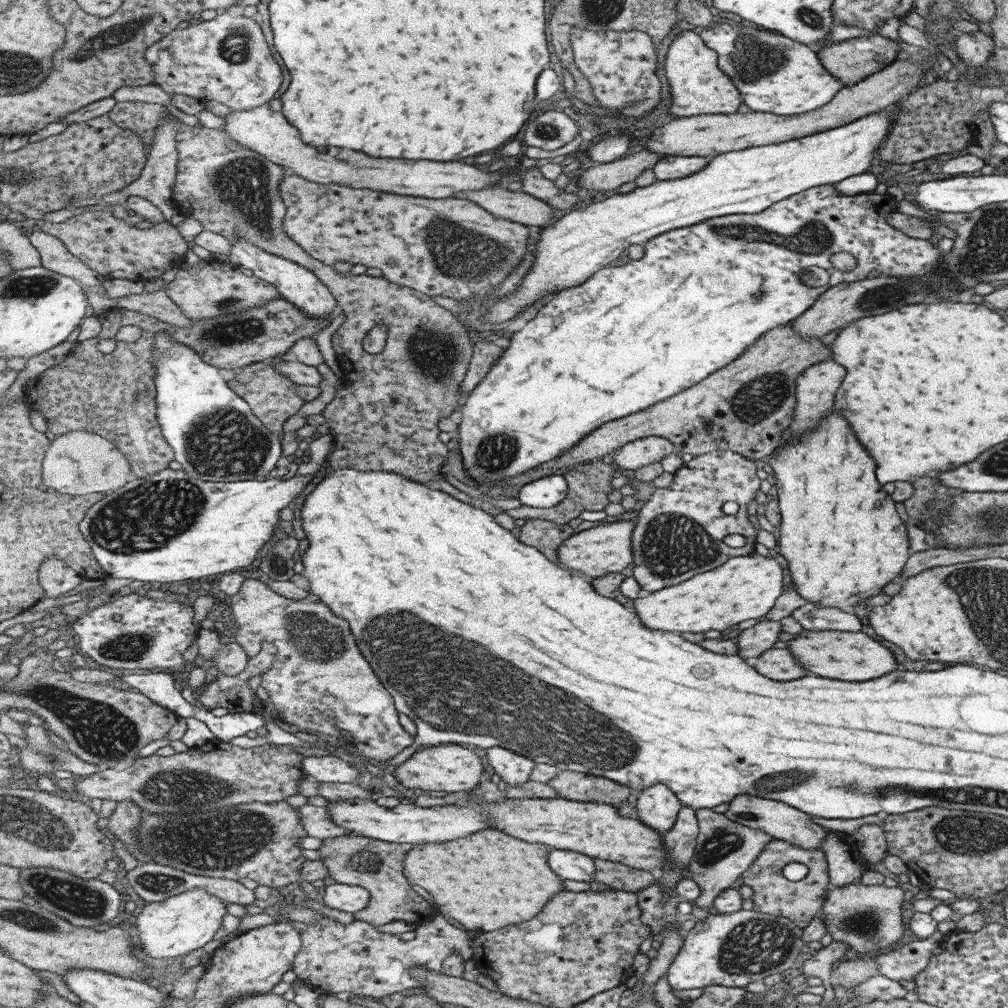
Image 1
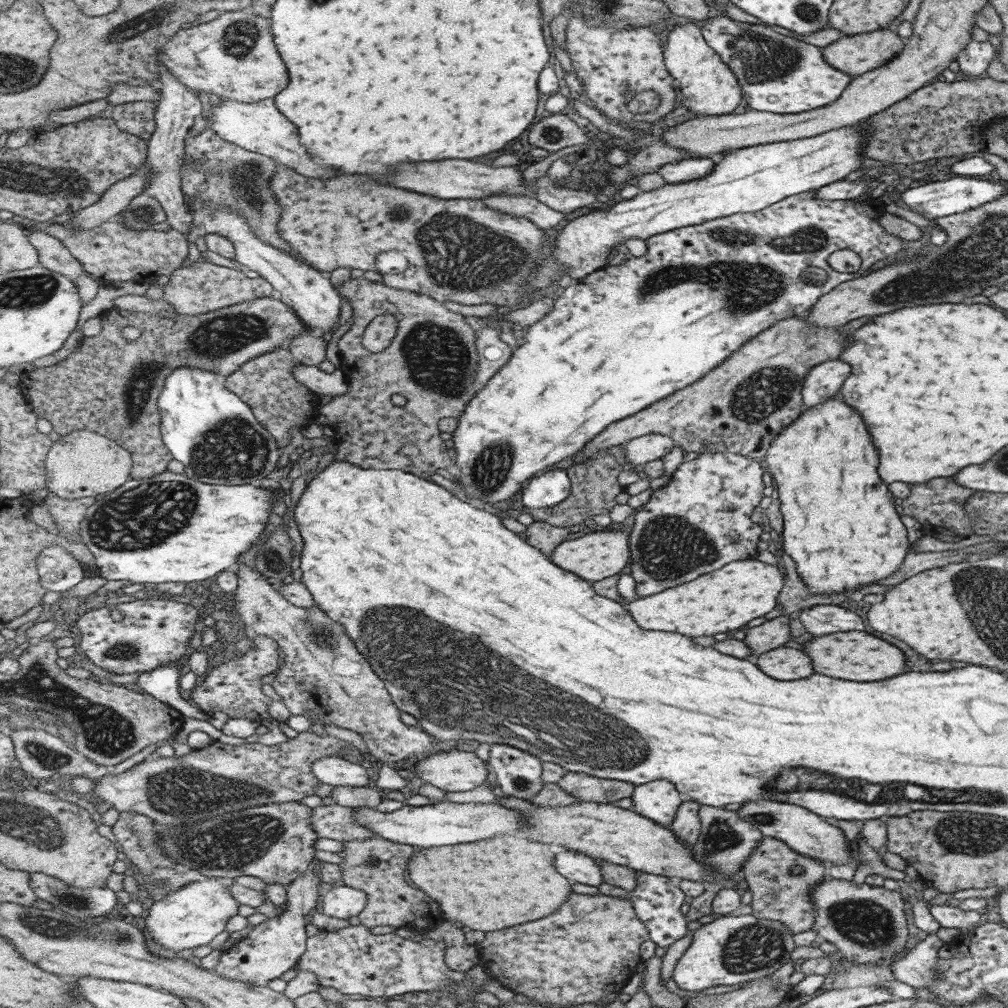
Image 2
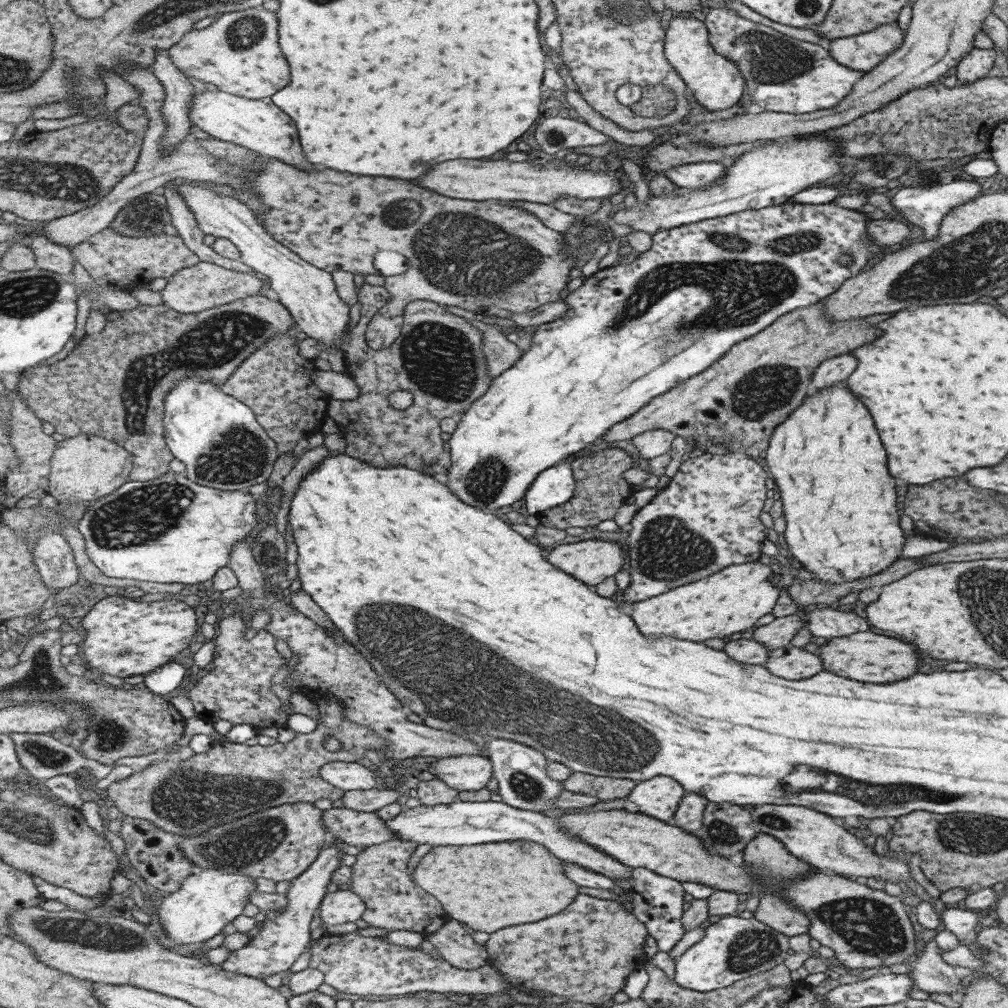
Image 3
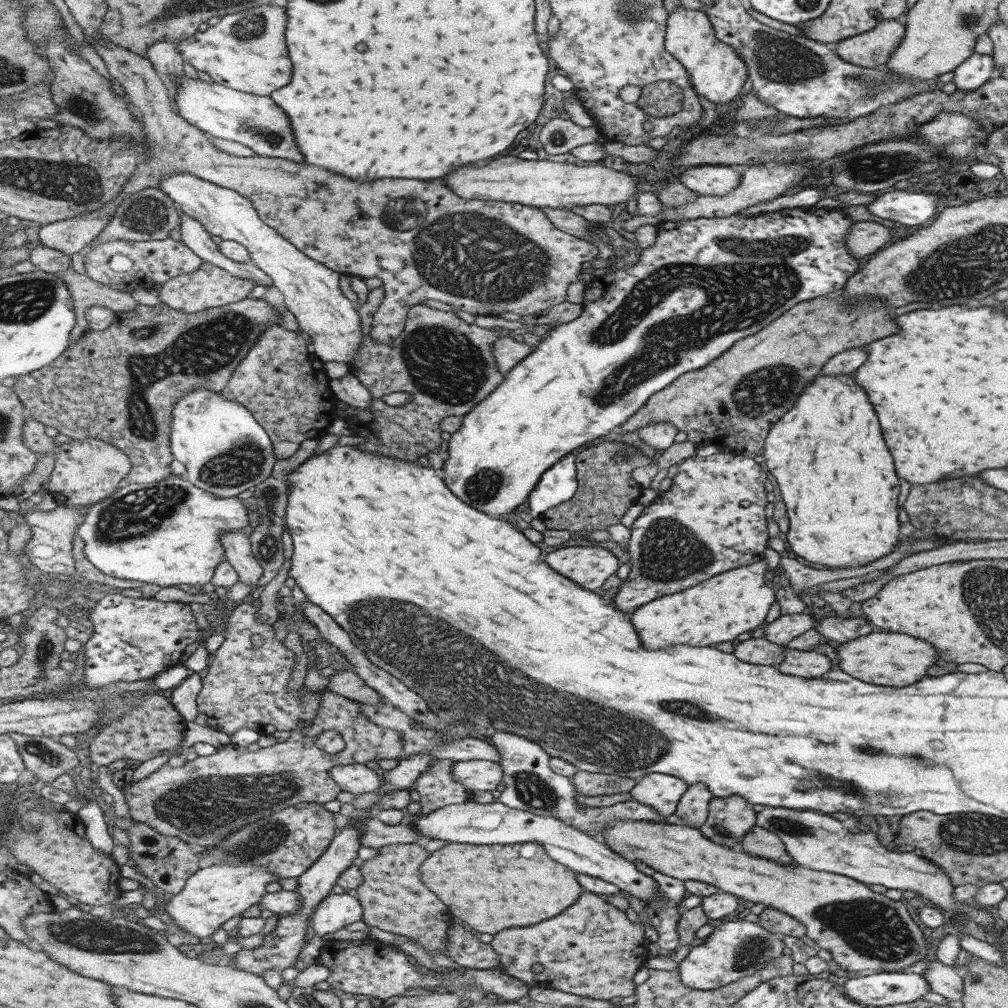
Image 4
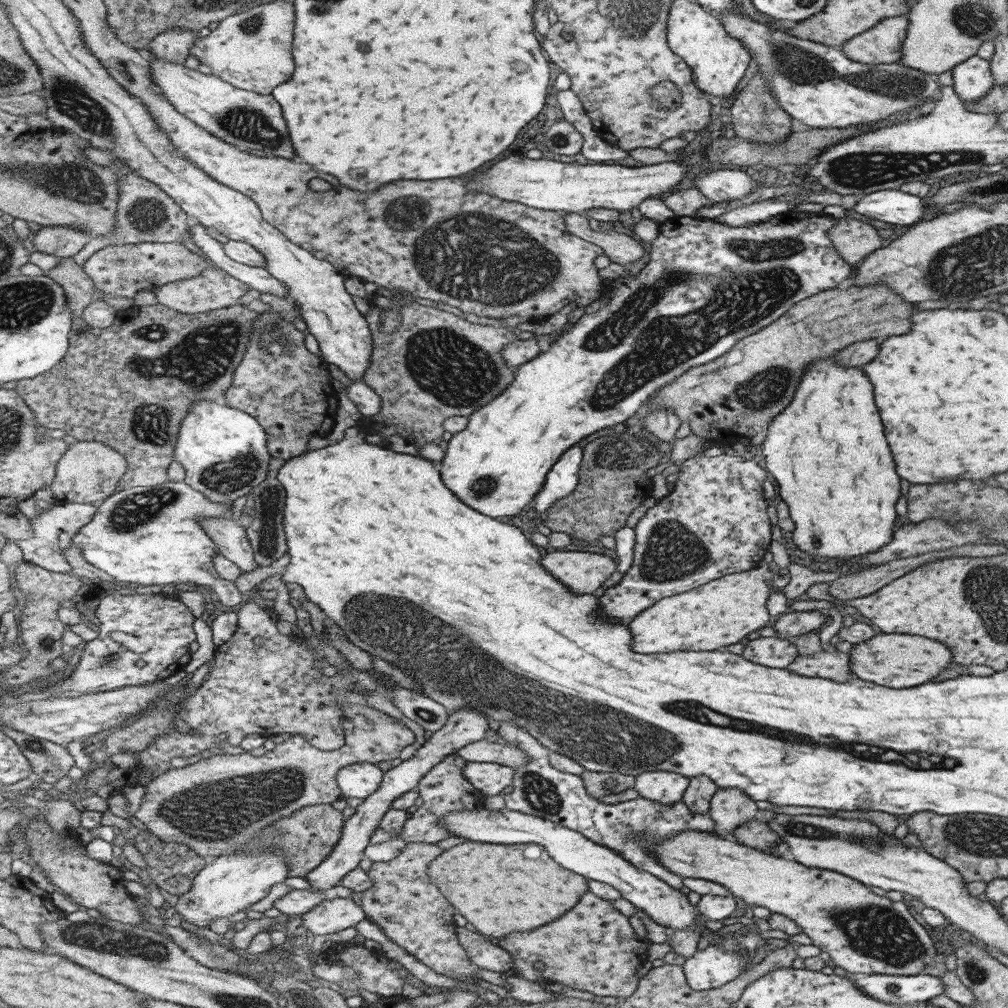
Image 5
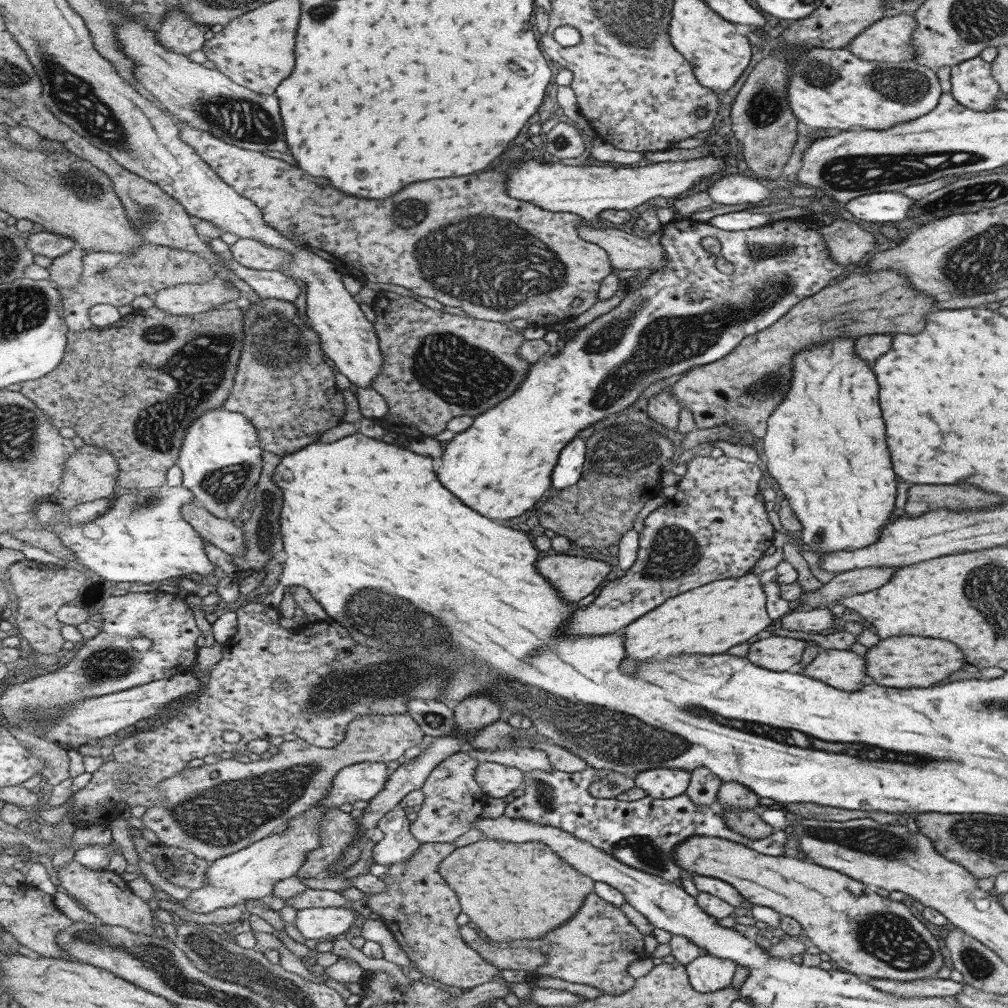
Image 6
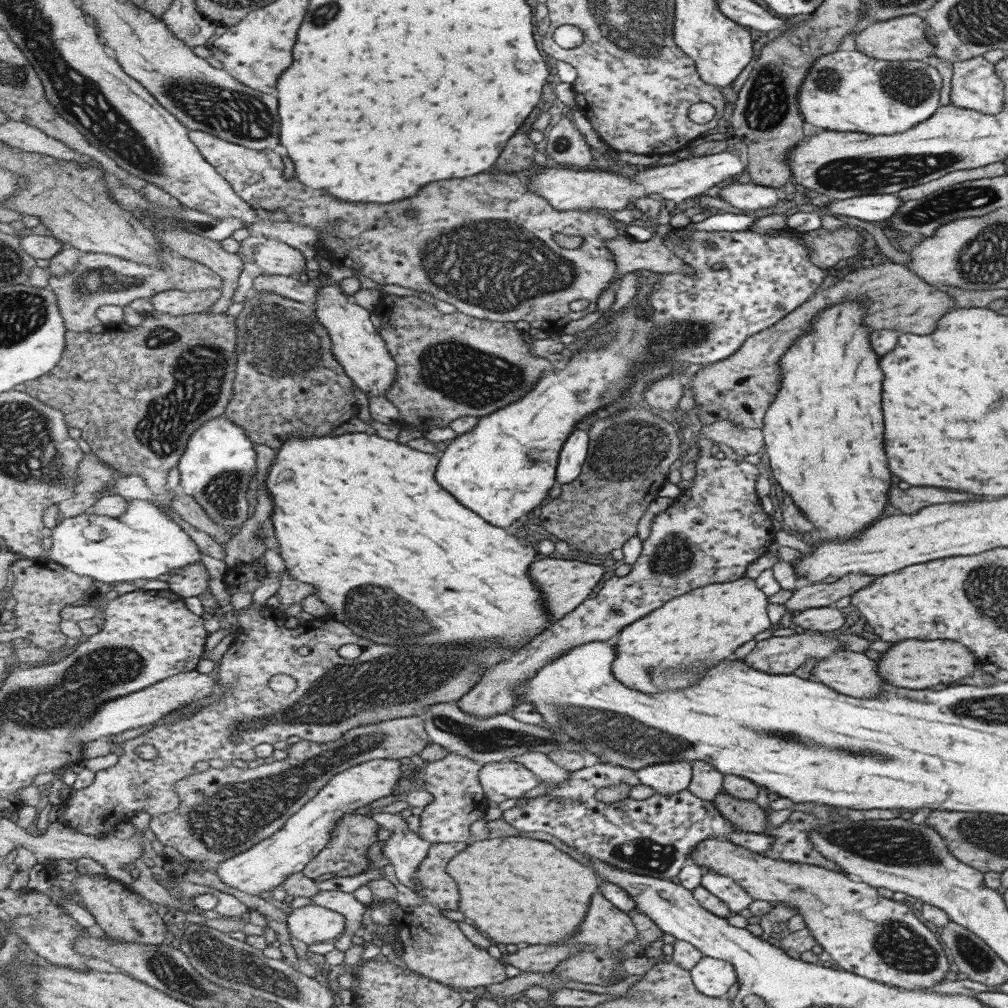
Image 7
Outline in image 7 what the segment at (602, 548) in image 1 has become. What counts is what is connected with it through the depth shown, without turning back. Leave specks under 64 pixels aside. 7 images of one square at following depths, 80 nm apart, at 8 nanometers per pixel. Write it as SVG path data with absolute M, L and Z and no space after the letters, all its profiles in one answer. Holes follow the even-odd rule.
M545 556L539 557L530 567L530 575L533 577L533 582L539 585L539 590L543 592L549 610L549 620L554 623L565 618L569 612L575 611L575 608L579 608L580 604L585 603L589 596L591 597L591 592L595 590L595 586L601 584L605 576L605 567L585 561Z

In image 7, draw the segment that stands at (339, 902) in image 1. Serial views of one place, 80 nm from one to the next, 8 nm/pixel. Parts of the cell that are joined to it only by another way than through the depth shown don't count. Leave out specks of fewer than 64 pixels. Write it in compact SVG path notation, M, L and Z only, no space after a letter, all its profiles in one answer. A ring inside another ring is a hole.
M313 904L294 909L287 916L287 923L290 934L308 945L337 938L348 927L342 912Z

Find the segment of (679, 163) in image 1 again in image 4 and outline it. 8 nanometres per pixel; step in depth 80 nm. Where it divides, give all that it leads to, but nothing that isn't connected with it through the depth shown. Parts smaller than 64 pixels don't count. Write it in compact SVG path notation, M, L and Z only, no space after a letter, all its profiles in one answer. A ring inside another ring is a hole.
M707 165L689 167L682 172L678 181L694 193L723 196L740 183L739 178L741 172L738 167Z

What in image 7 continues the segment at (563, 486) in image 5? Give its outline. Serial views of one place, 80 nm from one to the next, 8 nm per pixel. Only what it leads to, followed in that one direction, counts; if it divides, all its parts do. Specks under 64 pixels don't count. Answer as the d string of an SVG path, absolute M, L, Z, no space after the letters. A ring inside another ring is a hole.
M575 430L560 454L557 480L559 486L573 482L581 476L584 464L589 458L590 434L588 431Z

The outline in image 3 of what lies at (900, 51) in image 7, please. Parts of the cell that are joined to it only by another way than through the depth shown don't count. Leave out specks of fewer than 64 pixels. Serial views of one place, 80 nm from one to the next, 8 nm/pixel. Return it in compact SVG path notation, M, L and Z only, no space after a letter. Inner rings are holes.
M895 22L880 24L869 32L830 40L825 49L837 64L866 73L895 52L903 37Z

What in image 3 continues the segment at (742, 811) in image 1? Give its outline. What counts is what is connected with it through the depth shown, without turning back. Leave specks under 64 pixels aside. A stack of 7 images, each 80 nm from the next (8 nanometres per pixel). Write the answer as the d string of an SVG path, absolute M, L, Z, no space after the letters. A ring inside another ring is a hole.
M762 804L753 807L750 817L756 832L775 837L784 844L784 848L792 854L791 856L817 871L829 869L837 875L860 880L876 876L885 882L894 883L910 876L909 864L888 856L876 855L873 849L871 851L865 847L854 833L849 833L847 829L841 827L836 818L823 813L802 806Z

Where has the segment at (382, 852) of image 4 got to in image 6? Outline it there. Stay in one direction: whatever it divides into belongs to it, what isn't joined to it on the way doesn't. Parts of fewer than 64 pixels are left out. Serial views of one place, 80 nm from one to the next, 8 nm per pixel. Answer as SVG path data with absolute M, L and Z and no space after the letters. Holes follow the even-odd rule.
M424 843L416 852L417 856L413 856L409 862L393 864L388 868L382 876L387 883L386 891L368 895L365 907L370 910L371 914L376 913L380 916L380 920L389 929L407 958L416 966L418 975L425 974L444 983L447 988L461 991L490 983L493 976L501 978L501 970L466 942L461 926L457 924L457 916L461 914L461 904L457 898L457 892L445 882L445 876L441 873L443 860L447 860L447 856L451 856L455 849L453 843Z

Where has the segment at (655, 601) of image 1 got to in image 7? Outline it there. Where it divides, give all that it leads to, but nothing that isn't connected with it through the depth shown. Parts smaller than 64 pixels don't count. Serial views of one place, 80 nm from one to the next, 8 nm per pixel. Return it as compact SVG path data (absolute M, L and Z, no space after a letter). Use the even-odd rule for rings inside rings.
M746 576L733 582L709 584L676 597L619 633L615 644L617 660L612 666L615 676L623 684L647 693L658 693L659 688L687 688L701 674L685 674L689 670L685 666L691 666L691 660L703 656L707 660L731 659L737 647L769 629L771 622L766 614L769 600L756 588L754 580Z

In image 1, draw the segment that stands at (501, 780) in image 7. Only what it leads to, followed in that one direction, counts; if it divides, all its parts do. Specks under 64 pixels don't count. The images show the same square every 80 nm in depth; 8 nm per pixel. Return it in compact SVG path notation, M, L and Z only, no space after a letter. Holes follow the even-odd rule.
M447 743L444 745L432 745L417 749L407 760L391 770L396 779L405 788L420 788L424 790L443 790L448 792L467 791L485 776L485 767L481 757L477 756L473 749L459 746L459 743Z

